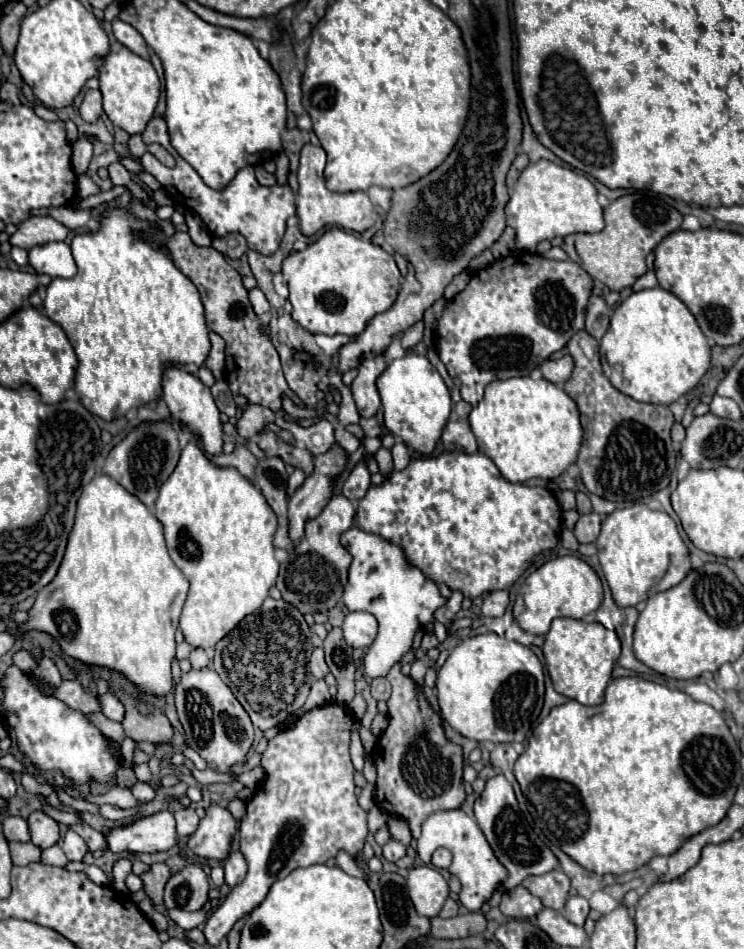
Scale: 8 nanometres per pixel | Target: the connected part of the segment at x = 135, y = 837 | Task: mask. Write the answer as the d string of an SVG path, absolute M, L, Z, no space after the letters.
M169 810L157 812L153 816L139 818L127 826L115 826L105 832L105 840L111 852L139 852L153 854L169 850L177 842L175 818Z

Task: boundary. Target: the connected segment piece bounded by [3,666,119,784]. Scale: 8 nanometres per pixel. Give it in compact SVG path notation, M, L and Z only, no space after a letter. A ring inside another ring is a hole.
M11 666L3 680L5 700L3 706L9 712L5 724L17 734L17 744L39 770L59 770L75 784L89 780L109 782L117 772L119 762L113 758L109 740L93 726L81 712L67 708L53 696L43 696L41 690L25 672Z

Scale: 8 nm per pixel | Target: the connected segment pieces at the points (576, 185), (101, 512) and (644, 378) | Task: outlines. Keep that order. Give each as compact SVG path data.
M549 160L529 164L505 206L507 224L515 228L515 246L519 252L535 252L535 244L541 240L553 240L557 236L569 236L575 232L601 232L603 230L603 208L597 202L597 190L587 176L557 166Z
M101 474L83 488L77 502L75 526L69 534L67 552L59 572L53 582L37 594L37 600L29 610L29 620L19 624L17 632L45 632L59 642L65 656L89 666L121 672L143 694L167 696L173 690L171 664L175 660L175 630L187 592L189 582L169 558L161 522L113 478Z
M661 286L633 292L629 298L621 302L621 306L611 316L607 334L601 338L599 354L605 360L607 378L619 392L631 396L637 402L651 402L651 404L671 404L679 400L703 378L711 362L711 346L705 334L701 332L697 320L675 294L663 290Z

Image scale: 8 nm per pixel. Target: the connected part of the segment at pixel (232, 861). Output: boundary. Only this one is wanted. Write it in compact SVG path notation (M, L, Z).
M235 850L229 854L229 858L225 860L225 882L229 886L239 884L247 874L247 862L245 856L241 854L241 850Z

